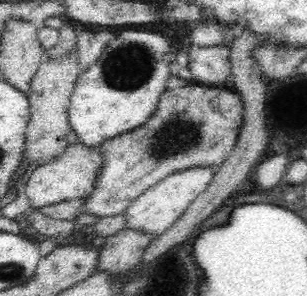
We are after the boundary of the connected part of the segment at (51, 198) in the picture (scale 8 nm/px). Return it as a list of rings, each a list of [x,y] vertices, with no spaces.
[[[82,143],[72,144],[60,158],[36,167],[25,182],[25,193],[30,205],[37,209],[59,204],[73,198],[86,198],[94,188],[97,172],[102,166],[101,152],[98,148],[88,149]]]

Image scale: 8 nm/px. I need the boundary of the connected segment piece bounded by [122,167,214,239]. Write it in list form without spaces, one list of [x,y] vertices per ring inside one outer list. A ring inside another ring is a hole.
[[[190,168],[178,174],[170,174],[158,184],[146,190],[144,194],[135,198],[123,212],[124,228],[130,231],[146,233],[152,239],[165,234],[171,226],[186,212],[193,200],[206,190],[213,179],[212,171],[208,168]]]

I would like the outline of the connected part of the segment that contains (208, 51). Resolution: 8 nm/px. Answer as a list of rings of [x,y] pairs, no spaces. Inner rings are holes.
[[[194,45],[188,51],[188,66],[193,83],[210,86],[224,84],[231,77],[229,48],[224,45]]]

